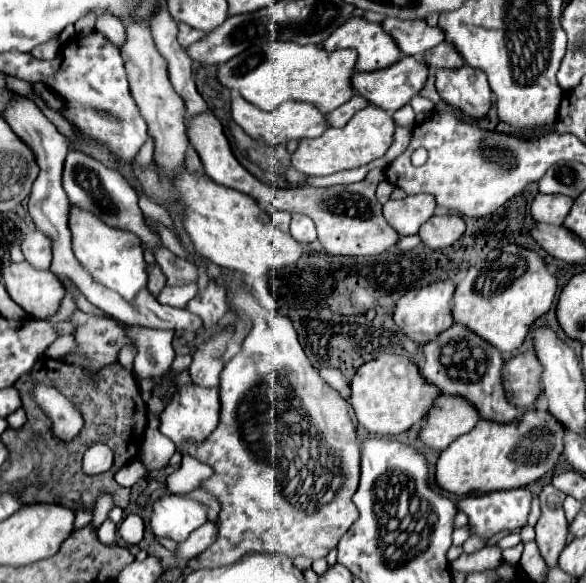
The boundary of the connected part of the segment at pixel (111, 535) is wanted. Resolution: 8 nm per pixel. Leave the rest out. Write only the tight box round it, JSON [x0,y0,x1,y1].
[99,519,119,547]

